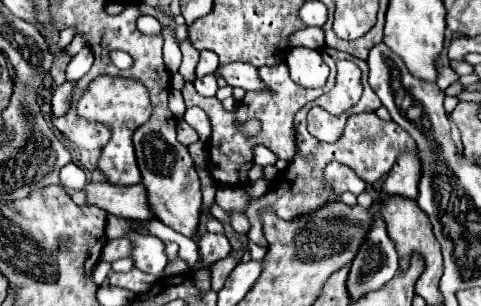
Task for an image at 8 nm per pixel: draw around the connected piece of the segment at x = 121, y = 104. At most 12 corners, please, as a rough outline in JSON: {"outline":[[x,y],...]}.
{"outline":[[98,76],[78,114],[112,130],[98,168],[140,182],[132,134],[152,106],[142,82]]}

